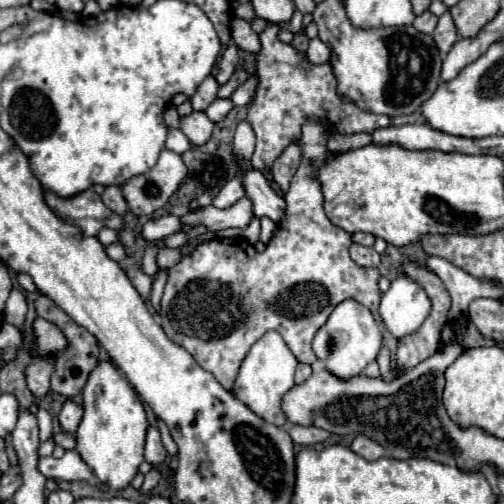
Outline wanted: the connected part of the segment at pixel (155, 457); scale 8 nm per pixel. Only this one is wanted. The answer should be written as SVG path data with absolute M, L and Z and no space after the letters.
M149 427L147 431L147 443L145 443L145 461L151 463L153 467L161 465L167 459L167 451L161 443L161 435L157 427Z

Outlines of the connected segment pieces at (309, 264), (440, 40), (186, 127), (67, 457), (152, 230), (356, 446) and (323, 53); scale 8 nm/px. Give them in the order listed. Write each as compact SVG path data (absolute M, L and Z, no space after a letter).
M307 121L301 137L301 163L285 195L287 213L263 253L243 237L211 239L199 243L191 255L169 269L161 299L161 327L225 389L231 389L251 345L269 329L281 333L297 361L313 363L317 357L311 341L337 303L355 299L381 323L377 313L379 271L359 267L349 257L351 233L333 225L323 209L317 171L325 165L327 153L327 129Z
M449 11L439 17L439 23L437 23L435 31L433 31L433 39L435 39L435 45L437 45L441 55L447 55L449 49L453 47L453 43L459 39L455 23L451 21L451 13Z
M191 113L187 117L181 119L181 131L187 135L187 139L193 145L203 145L209 141L211 131L213 131L215 123L209 121L209 117L205 113Z
M65 451L61 459L55 457L41 457L39 459L39 471L49 479L61 479L61 481L85 481L93 483L95 475L91 467L81 459L81 455L73 451Z
M165 215L165 217L159 217L159 219L151 219L143 225L143 237L145 241L161 241L177 231L183 229L183 223L179 217L175 215Z
M357 435L357 437L353 439L353 443L351 443L351 449L353 449L357 455L361 455L361 457L365 457L365 459L369 459L369 461L381 459L381 457L385 455L385 449L383 449L379 443L375 443L373 439L365 437L365 435Z
M313 39L309 43L307 57L309 57L311 63L327 63L329 57L331 57L331 51L329 51L329 47L321 39Z

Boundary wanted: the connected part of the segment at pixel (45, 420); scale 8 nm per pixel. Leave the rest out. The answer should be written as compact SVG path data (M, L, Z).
M39 409L39 439L47 441L53 435L51 427L51 415L45 409Z

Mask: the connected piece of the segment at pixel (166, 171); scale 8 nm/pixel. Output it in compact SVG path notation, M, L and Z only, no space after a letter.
M165 149L159 155L155 169L133 177L127 181L127 185L121 187L121 191L135 215L151 215L167 203L167 199L177 191L185 177L187 167L181 155Z

